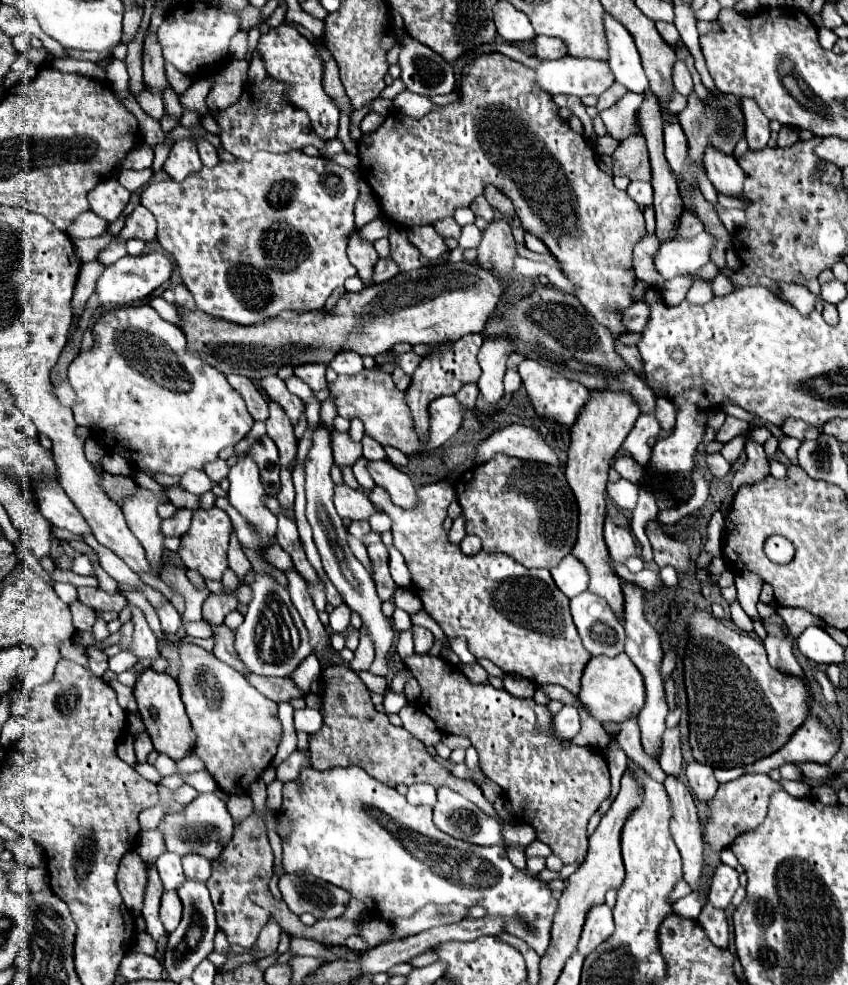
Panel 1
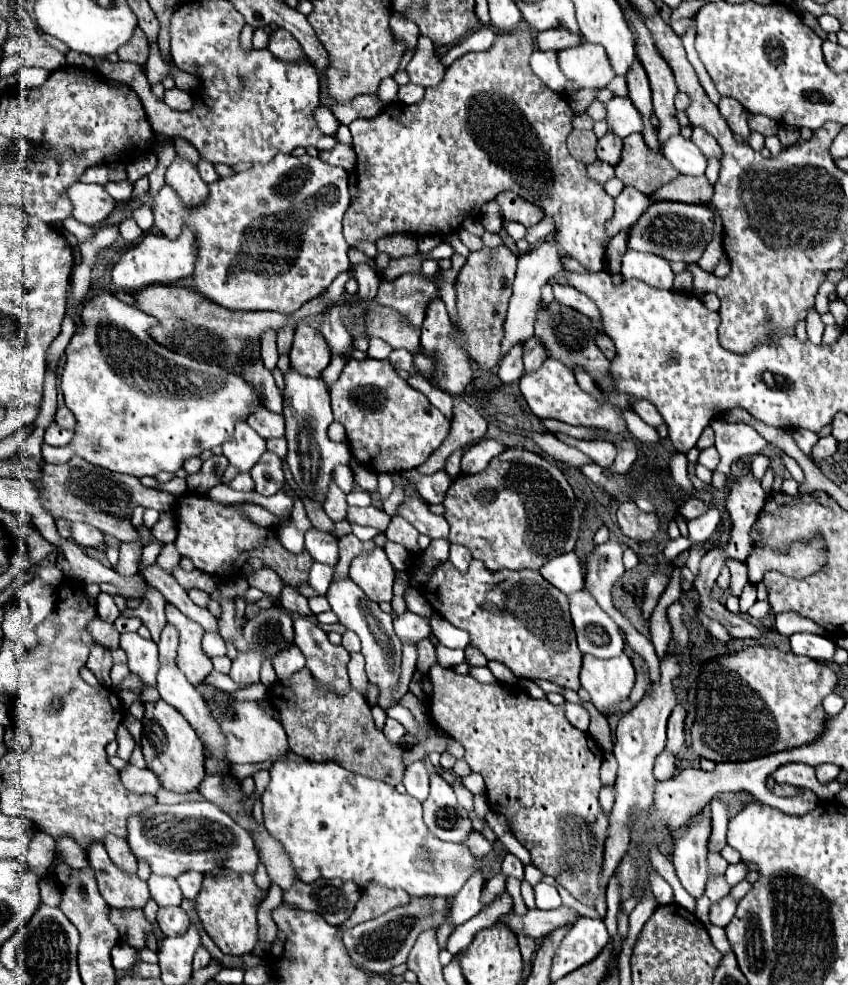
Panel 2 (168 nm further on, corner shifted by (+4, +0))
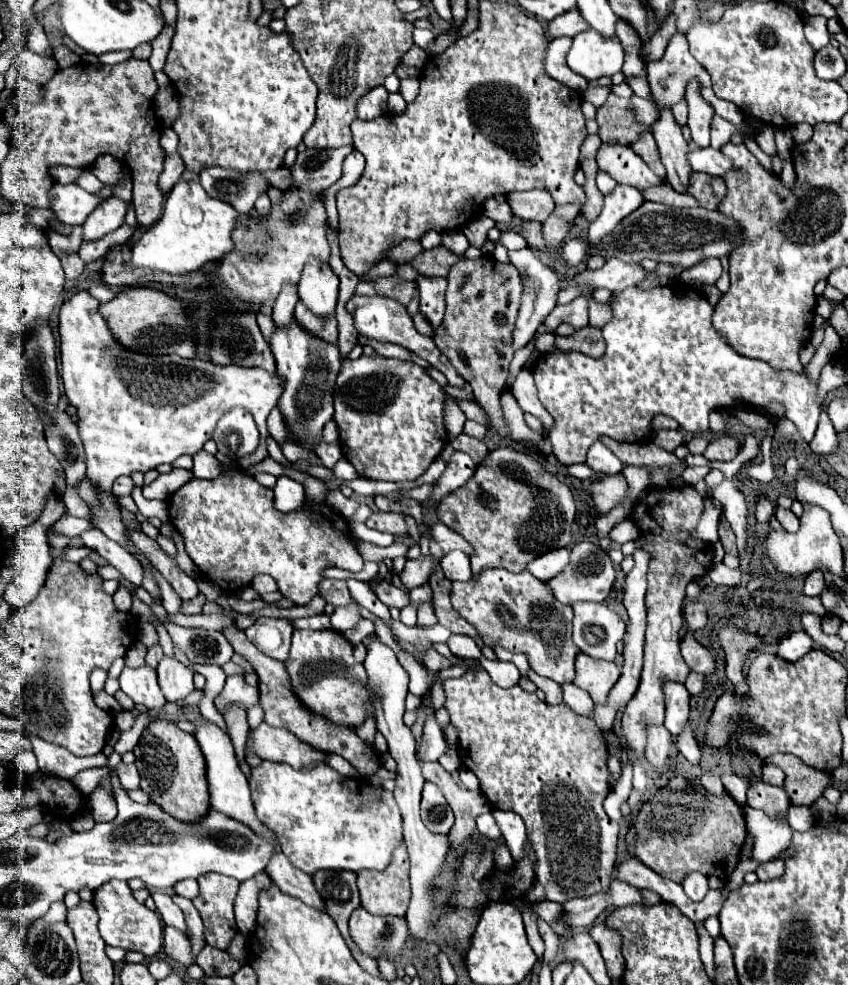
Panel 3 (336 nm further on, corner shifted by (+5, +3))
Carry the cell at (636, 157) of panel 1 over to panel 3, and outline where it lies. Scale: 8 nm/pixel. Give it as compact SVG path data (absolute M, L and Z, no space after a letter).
M644 132L642 138L638 142L632 144L632 150L660 176L660 178L666 178L666 170L660 162L660 154L658 154L658 146L654 142L654 136L650 132Z

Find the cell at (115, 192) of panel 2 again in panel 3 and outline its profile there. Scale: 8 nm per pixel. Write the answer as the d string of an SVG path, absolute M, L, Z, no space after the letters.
M84 170L84 172L74 180L74 184L78 184L78 186L82 186L82 188L90 190L92 194L94 194L94 192L98 192L98 190L102 188L102 182L100 182L92 172L88 172L88 170Z

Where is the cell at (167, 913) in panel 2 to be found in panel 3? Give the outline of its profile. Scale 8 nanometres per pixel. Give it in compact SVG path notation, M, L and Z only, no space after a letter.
M170 926L164 928L164 952L168 958L180 962L182 966L190 966L196 962L186 936L182 932L178 932L176 928L170 928Z

